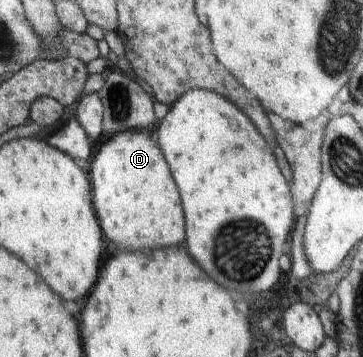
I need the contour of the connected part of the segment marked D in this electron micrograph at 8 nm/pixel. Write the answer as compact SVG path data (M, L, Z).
M128 129L114 135L100 147L95 162L92 163L92 193L96 195L94 203L96 213L100 215L100 225L114 243L130 251L180 245L186 239L186 221L180 191L176 187L175 179L172 179L162 149L152 141L150 133Z

